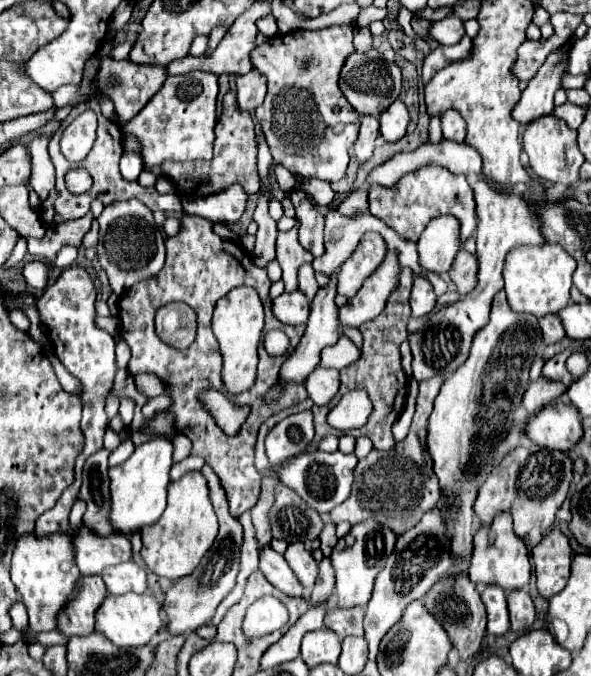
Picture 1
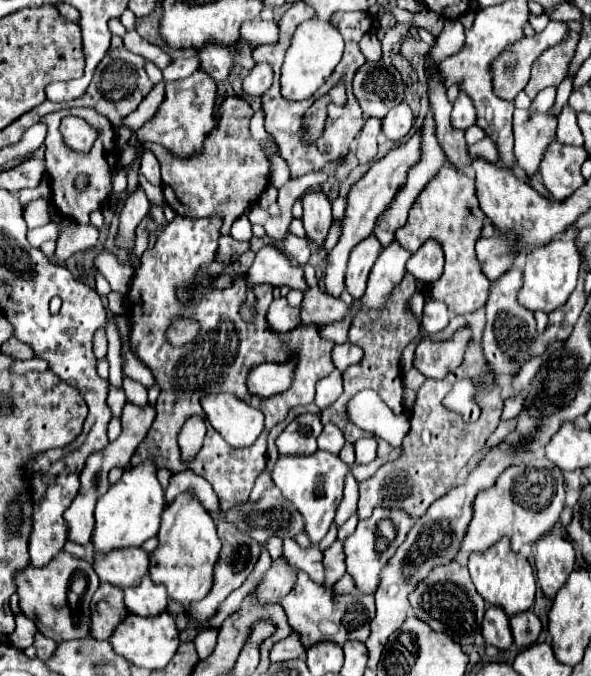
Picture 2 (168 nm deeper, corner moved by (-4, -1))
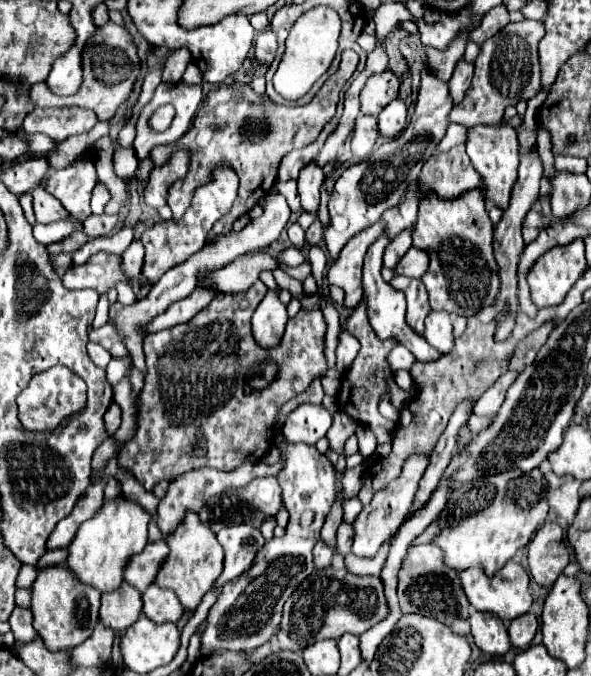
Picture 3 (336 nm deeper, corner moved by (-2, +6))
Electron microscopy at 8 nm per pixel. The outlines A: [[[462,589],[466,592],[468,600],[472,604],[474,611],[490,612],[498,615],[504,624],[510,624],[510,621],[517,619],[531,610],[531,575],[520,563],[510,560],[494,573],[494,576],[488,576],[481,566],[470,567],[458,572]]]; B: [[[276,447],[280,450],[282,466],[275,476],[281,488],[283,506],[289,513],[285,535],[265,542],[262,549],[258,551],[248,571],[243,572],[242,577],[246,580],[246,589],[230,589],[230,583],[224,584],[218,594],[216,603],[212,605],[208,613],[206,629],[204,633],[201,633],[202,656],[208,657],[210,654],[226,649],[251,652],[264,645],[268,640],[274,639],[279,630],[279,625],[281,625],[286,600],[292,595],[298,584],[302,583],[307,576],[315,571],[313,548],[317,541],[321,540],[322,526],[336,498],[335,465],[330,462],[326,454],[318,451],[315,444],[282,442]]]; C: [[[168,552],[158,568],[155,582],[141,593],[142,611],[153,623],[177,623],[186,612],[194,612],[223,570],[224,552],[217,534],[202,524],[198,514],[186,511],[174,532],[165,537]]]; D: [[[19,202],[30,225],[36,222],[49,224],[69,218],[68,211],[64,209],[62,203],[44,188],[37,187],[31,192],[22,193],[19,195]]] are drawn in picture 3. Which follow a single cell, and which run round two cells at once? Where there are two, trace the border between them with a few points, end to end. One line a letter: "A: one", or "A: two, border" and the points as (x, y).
A: one
B: one
C: two, border (155, 583), (170, 589), (177, 596), (179, 603), (186, 611)
D: two, border (31, 192), (32, 208), (36, 221)

